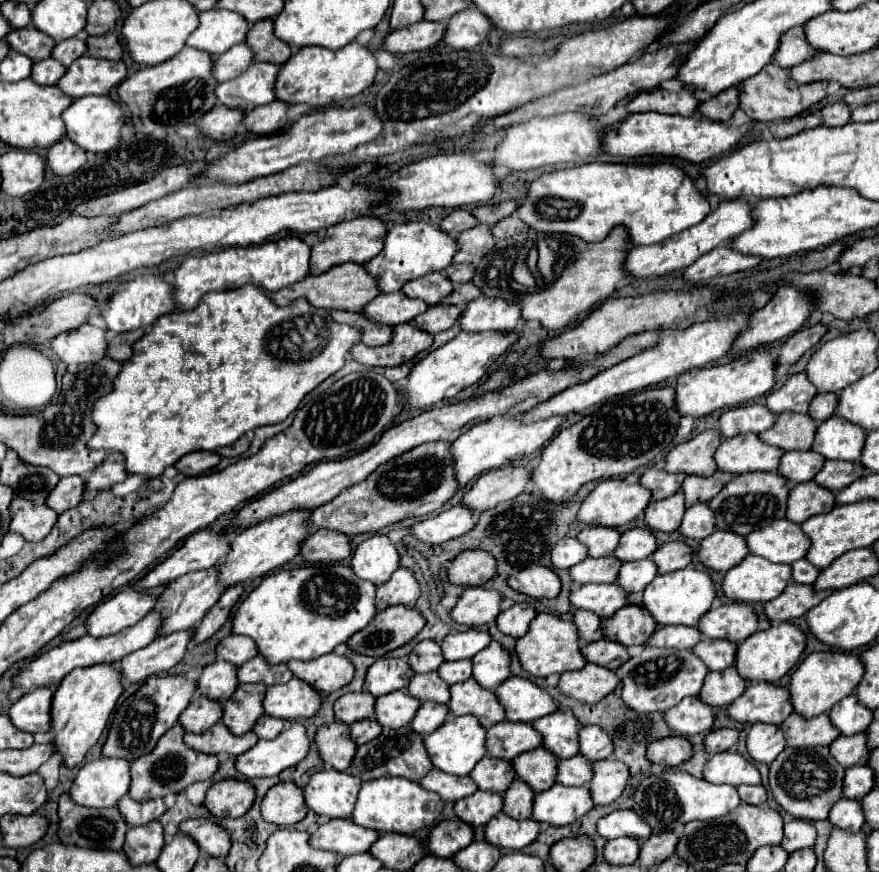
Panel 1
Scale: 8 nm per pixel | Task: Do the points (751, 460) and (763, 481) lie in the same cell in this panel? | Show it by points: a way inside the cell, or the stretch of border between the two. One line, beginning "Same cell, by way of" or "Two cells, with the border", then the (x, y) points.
Two cells, with the border (735, 475), (755, 471), (777, 471)

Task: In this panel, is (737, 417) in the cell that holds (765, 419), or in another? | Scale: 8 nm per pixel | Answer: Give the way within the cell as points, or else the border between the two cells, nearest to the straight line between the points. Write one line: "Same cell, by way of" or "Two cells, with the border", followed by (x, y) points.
Same cell, by way of (764, 423)

